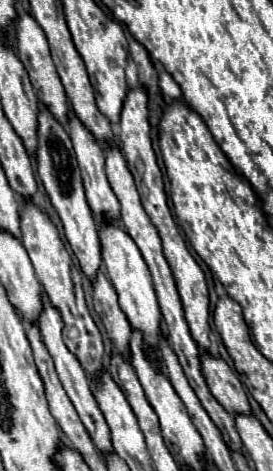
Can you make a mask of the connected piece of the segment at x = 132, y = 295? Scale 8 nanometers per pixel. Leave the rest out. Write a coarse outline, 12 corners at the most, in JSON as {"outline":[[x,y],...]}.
{"outline":[[98,222],[106,276],[150,358],[162,318],[148,266],[118,222]]}

